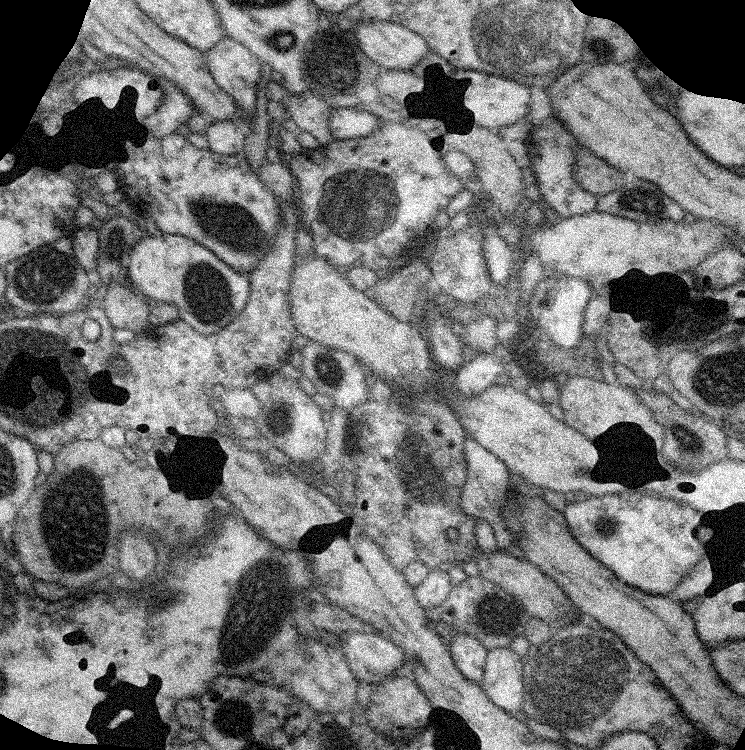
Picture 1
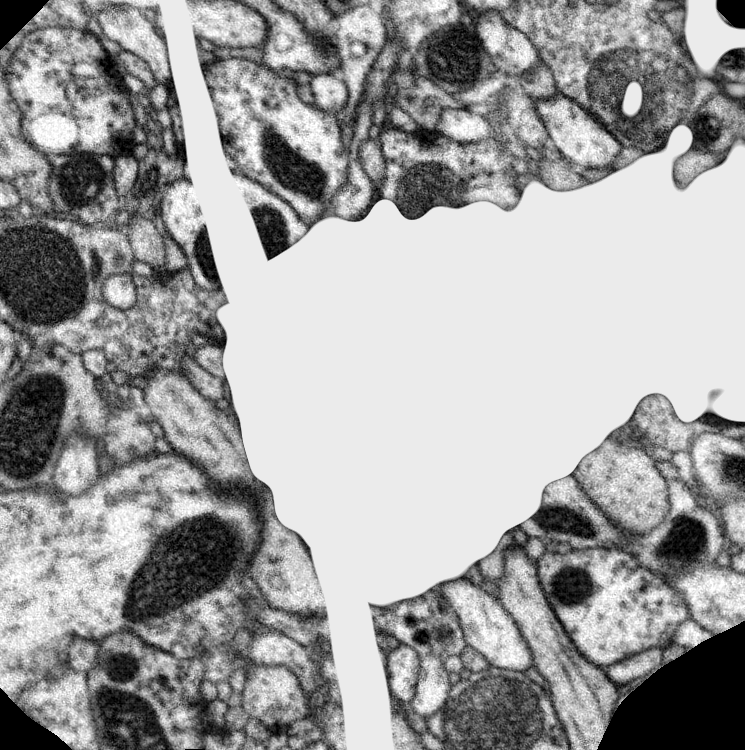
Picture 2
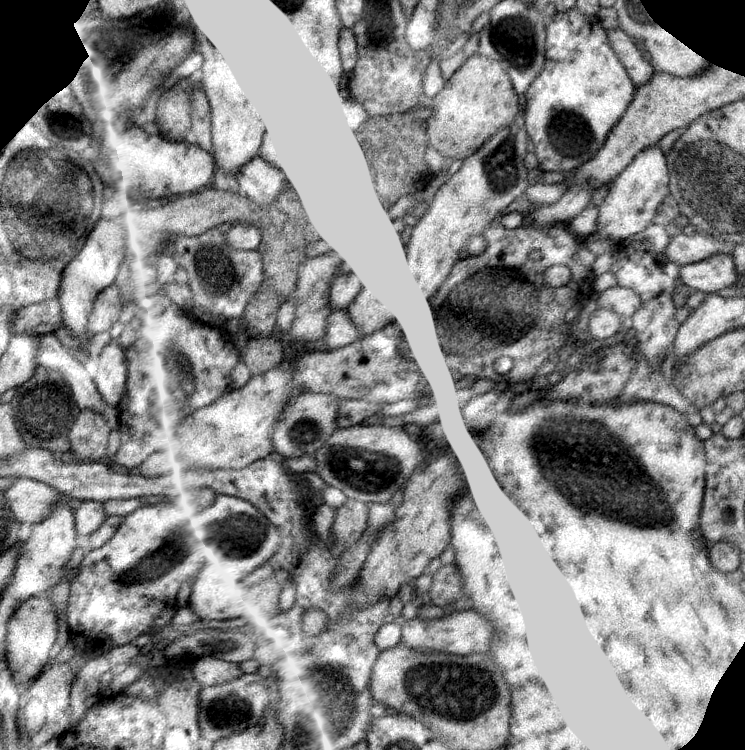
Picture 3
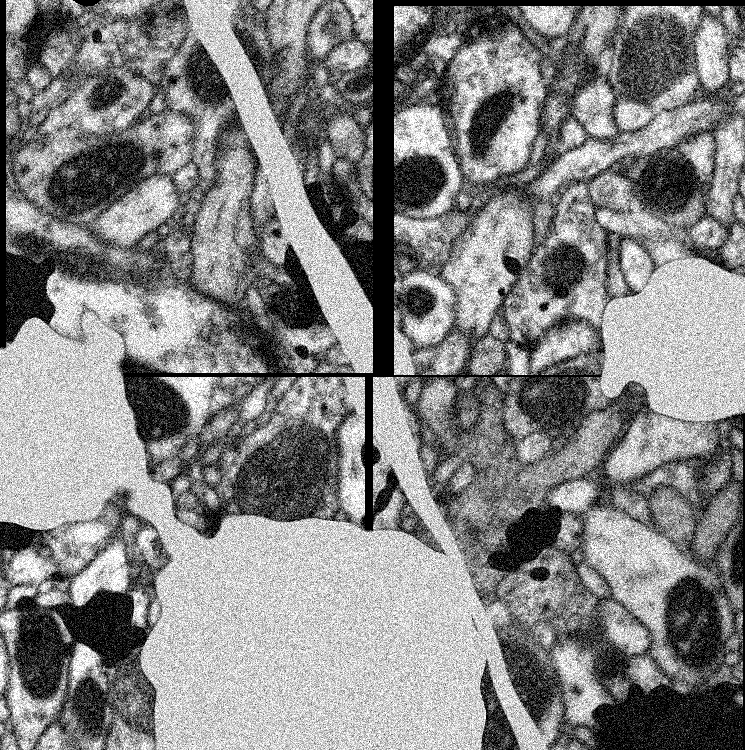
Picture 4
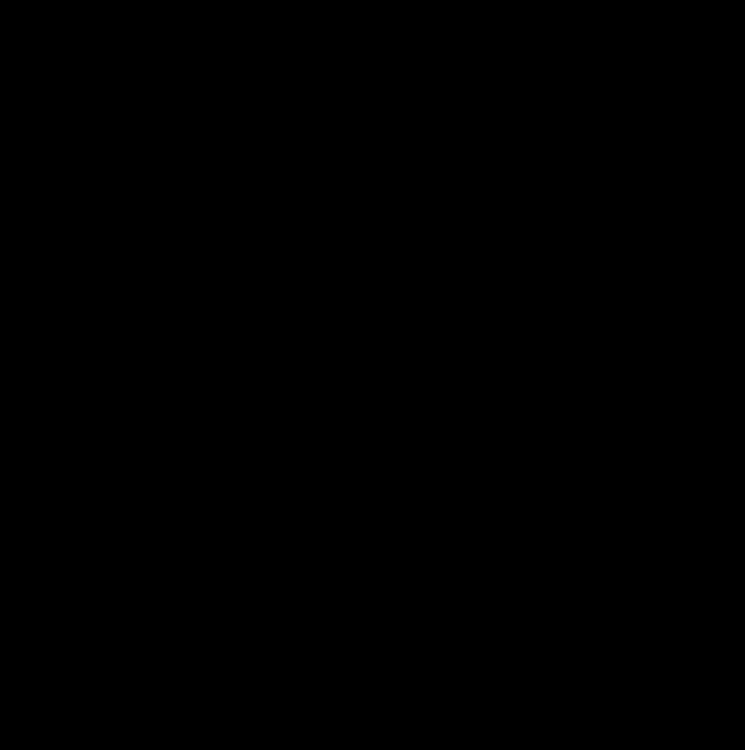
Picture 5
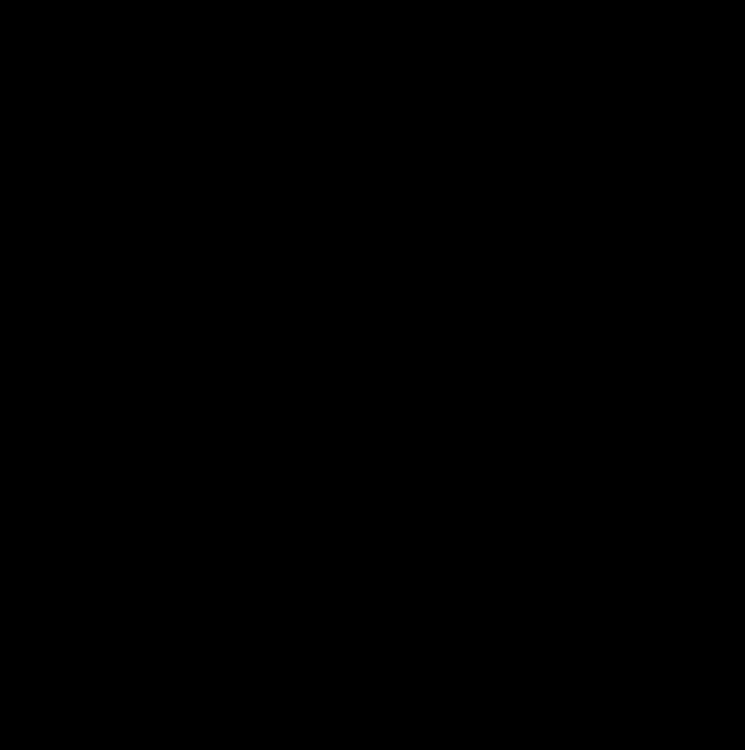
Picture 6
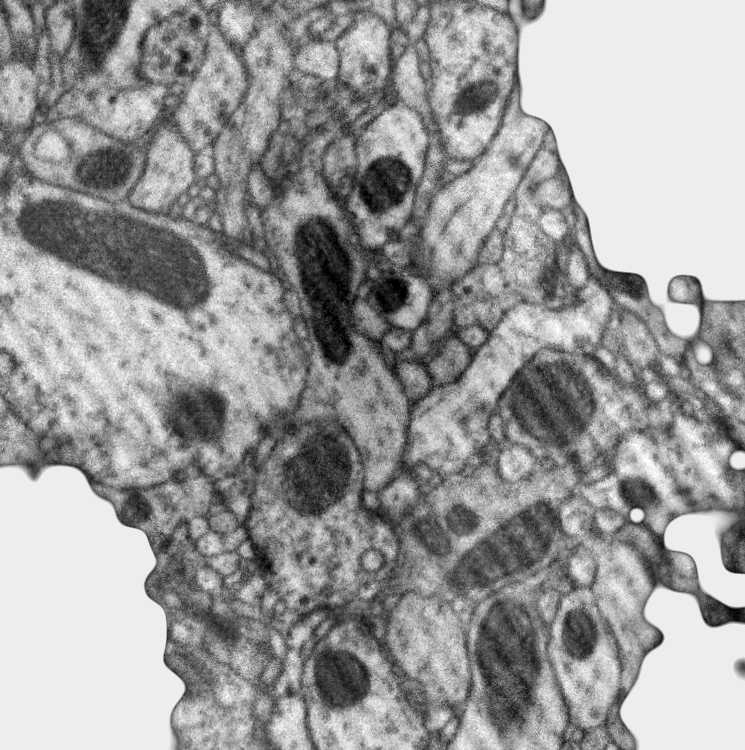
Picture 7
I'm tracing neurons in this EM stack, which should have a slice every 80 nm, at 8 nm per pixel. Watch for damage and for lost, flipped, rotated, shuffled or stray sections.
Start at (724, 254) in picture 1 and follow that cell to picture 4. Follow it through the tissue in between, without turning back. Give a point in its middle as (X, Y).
(626, 634)

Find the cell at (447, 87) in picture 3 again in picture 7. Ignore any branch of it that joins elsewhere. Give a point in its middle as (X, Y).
(425, 636)

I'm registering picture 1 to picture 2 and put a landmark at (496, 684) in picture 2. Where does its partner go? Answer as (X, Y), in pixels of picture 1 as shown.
(564, 645)

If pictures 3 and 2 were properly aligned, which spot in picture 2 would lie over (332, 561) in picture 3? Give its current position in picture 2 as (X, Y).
(174, 326)

